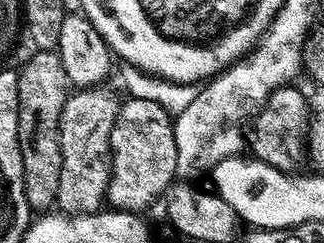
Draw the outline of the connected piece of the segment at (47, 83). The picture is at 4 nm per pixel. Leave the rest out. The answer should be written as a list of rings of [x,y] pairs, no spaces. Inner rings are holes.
[[[35,49],[34,55],[18,70],[18,143],[24,164],[24,192],[31,211],[46,212],[55,205],[57,188],[60,187],[60,140],[58,125],[60,116],[71,89],[70,81],[64,72],[64,60],[60,60],[57,50]]]

